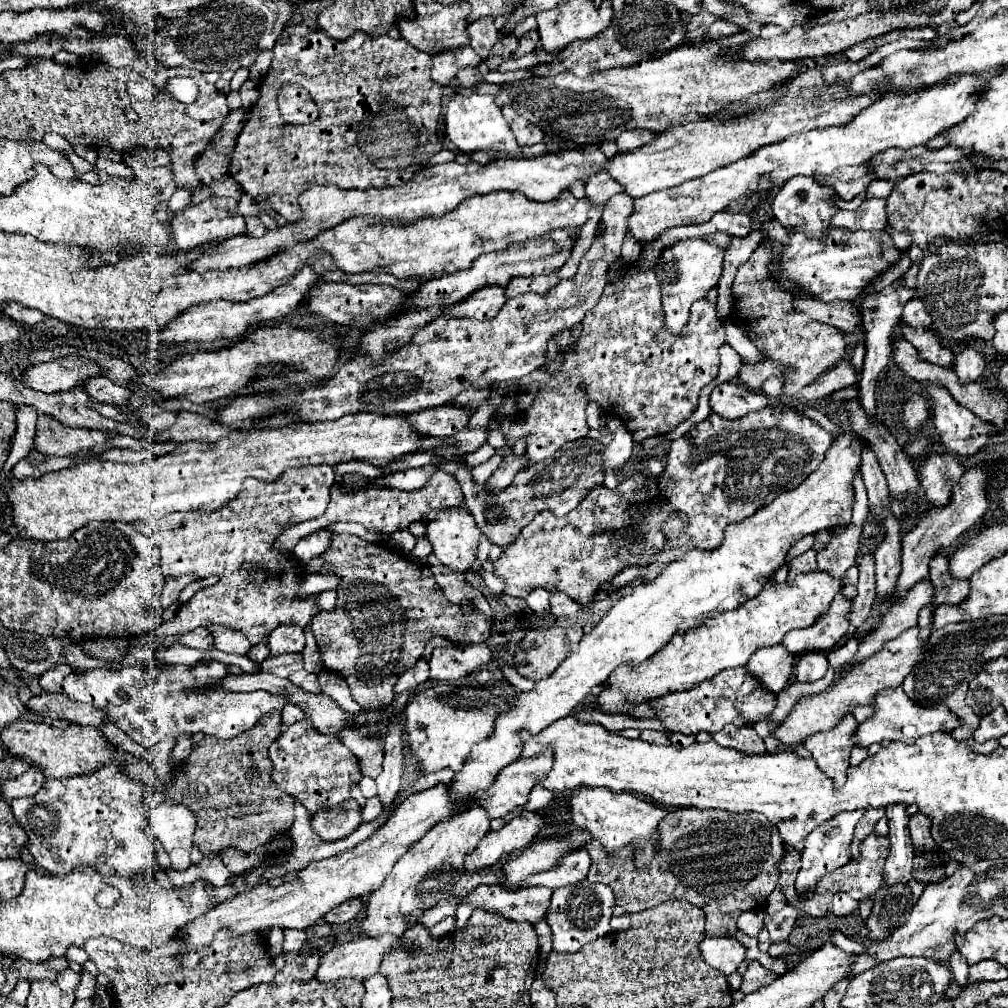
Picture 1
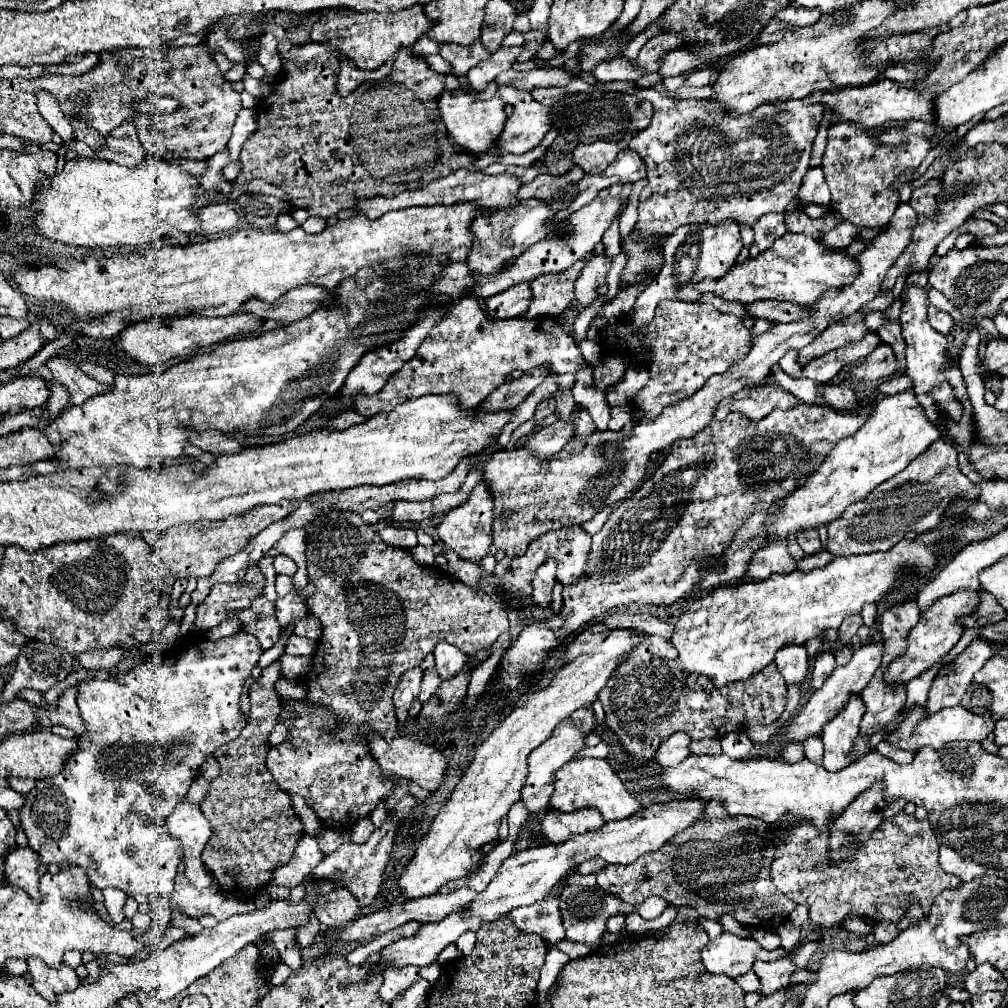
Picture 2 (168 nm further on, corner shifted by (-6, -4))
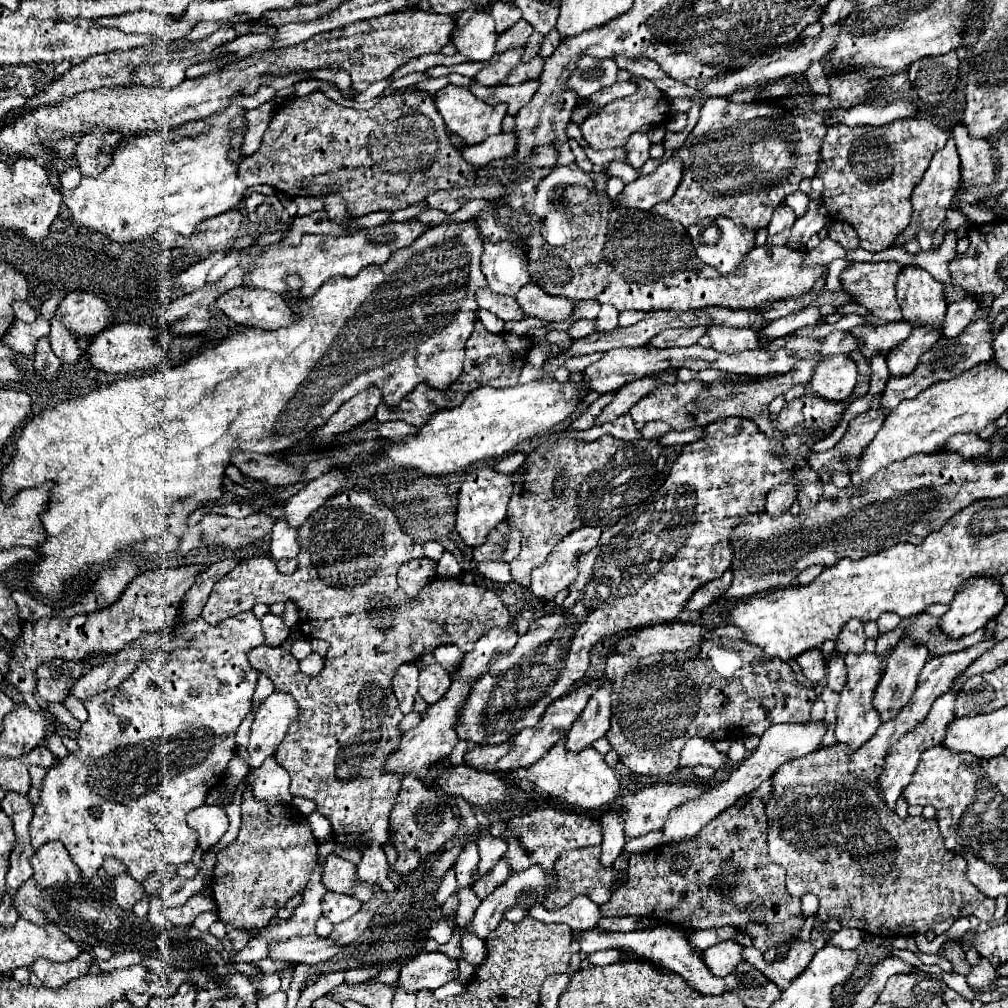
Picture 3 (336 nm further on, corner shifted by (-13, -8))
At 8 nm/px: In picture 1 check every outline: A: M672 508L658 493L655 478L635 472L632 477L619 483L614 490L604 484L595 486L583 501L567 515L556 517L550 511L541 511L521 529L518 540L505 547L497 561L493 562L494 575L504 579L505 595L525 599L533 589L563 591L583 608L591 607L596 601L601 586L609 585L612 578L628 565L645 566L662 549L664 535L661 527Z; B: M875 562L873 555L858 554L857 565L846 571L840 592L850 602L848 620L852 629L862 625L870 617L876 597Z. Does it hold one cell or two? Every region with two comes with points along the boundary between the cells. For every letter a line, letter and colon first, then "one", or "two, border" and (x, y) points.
A: one
B: two, border (857, 564), (859, 570), (856, 584), (857, 592), (851, 602)

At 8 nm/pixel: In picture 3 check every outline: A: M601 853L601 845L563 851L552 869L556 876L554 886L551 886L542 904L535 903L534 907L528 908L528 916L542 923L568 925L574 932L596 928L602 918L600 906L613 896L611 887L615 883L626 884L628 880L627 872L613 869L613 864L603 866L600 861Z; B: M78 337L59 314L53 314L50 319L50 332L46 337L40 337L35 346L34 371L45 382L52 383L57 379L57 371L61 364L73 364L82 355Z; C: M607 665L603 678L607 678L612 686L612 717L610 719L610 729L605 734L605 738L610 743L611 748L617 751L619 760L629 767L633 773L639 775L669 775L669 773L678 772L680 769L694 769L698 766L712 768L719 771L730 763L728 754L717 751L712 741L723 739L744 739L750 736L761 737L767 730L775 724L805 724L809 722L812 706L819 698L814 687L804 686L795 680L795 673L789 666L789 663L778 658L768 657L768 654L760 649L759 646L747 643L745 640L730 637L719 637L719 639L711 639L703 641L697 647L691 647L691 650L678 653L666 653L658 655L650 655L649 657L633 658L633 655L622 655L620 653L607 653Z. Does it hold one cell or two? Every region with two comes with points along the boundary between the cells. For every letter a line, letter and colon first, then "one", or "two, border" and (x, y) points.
A: two, border (541, 904), (549, 910), (554, 910), (567, 904), (577, 894), (586, 894), (600, 905)
B: two, border (48, 335), (50, 347), (61, 363)
C: two, border (711, 741), (699, 736), (693, 736), (680, 751), (678, 765), (681, 768)

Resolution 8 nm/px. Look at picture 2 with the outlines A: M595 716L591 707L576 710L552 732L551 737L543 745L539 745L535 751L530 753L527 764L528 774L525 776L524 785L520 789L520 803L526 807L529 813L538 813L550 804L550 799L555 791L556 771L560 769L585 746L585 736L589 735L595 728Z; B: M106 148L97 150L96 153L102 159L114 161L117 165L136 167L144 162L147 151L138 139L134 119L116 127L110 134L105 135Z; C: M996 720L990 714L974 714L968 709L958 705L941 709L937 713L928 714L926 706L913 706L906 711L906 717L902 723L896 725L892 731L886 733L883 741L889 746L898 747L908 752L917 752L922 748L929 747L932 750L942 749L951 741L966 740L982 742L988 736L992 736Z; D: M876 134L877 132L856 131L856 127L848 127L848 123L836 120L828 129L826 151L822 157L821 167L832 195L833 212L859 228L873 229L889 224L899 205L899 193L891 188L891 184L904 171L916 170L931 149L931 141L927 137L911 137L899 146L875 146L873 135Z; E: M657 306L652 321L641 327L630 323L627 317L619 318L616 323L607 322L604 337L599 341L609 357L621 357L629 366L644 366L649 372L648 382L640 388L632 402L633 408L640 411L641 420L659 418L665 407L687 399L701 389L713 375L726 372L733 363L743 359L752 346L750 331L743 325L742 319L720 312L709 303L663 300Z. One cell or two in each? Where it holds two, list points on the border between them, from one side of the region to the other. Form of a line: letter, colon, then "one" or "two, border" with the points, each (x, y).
A: one
B: one
C: one
D: one
E: one

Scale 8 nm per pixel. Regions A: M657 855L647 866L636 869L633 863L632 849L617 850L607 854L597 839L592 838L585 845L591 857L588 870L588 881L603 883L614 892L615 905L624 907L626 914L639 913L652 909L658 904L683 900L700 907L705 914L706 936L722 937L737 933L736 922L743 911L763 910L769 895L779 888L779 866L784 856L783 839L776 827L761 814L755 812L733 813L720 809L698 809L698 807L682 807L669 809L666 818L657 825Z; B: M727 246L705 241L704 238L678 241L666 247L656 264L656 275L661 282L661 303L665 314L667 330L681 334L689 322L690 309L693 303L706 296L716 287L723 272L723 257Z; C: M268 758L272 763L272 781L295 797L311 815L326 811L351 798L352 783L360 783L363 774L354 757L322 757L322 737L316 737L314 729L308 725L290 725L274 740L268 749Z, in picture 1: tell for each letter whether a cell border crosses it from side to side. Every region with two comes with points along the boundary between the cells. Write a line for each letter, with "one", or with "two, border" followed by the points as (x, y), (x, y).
A: one
B: one
C: one

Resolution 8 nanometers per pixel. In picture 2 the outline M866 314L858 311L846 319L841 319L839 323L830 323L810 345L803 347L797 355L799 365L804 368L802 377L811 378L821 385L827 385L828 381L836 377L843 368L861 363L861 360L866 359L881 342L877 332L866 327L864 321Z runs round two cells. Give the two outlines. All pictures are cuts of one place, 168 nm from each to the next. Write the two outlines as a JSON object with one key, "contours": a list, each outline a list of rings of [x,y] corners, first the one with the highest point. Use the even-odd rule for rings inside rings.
{"contours":[[[[858,311],[846,319],[841,319],[839,323],[830,323],[810,345],[798,352],[799,365],[805,366],[829,350],[836,350],[836,348],[845,347],[845,344],[861,341],[869,331],[864,321],[866,314]]],[[[869,330],[861,341],[845,344],[845,347],[836,348],[836,350],[829,350],[826,354],[808,362],[803,366],[802,377],[811,378],[821,385],[827,385],[828,381],[836,377],[843,368],[861,363],[861,360],[866,359],[880,342],[877,332]]]]}

